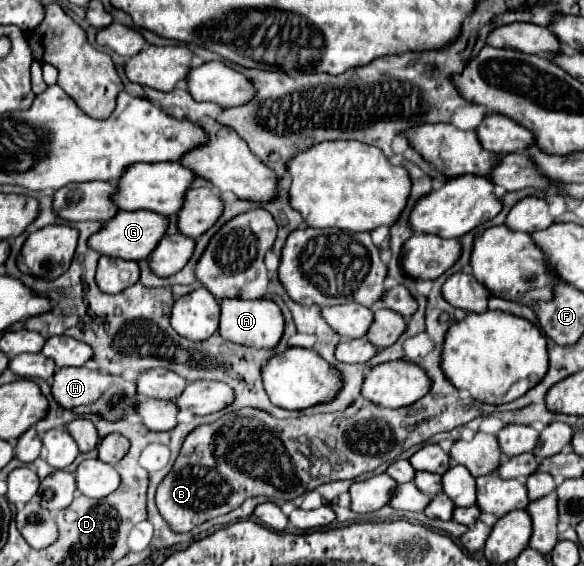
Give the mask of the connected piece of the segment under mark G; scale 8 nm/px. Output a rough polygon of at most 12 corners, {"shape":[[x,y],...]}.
{"shape":[[118,211],[88,239],[100,255],[148,259],[168,219]]}

